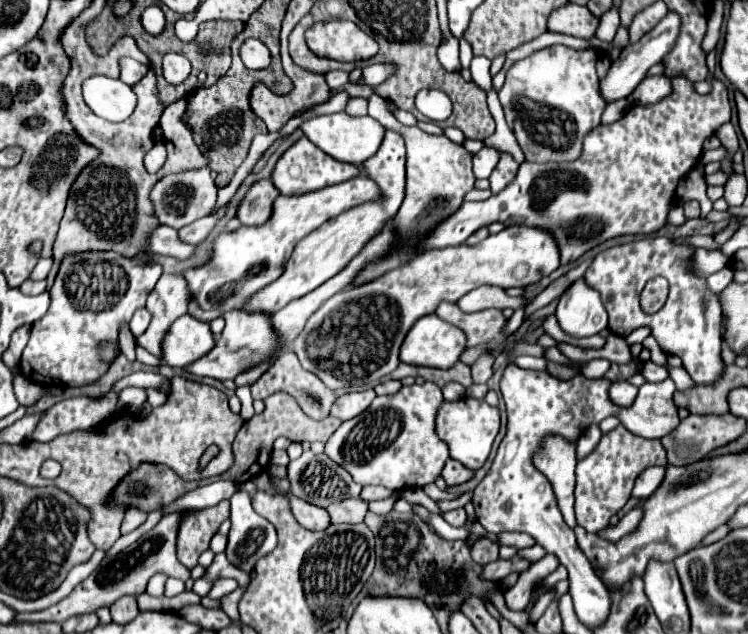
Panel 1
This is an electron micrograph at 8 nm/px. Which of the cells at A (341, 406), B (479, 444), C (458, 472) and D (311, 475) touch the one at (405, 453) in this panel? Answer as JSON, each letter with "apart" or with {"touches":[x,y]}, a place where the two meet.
{"A":{"touches":[360,412]},"B":{"touches":[436,432]},"C":{"touches":[443,465]},"D":{"touches":[344,469]}}

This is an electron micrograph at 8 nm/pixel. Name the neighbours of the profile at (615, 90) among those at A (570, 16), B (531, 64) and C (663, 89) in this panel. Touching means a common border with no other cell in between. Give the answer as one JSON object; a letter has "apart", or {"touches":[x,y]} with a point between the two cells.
{"A":"apart","B":{"touches":[600,93]},"C":{"touches":[634,88]}}

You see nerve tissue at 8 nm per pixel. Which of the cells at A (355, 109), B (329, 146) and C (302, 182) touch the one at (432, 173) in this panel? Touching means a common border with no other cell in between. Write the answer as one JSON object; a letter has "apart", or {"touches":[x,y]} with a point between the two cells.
{"A":{"touches":[368,106]},"B":{"touches":[377,120]},"C":"apart"}

